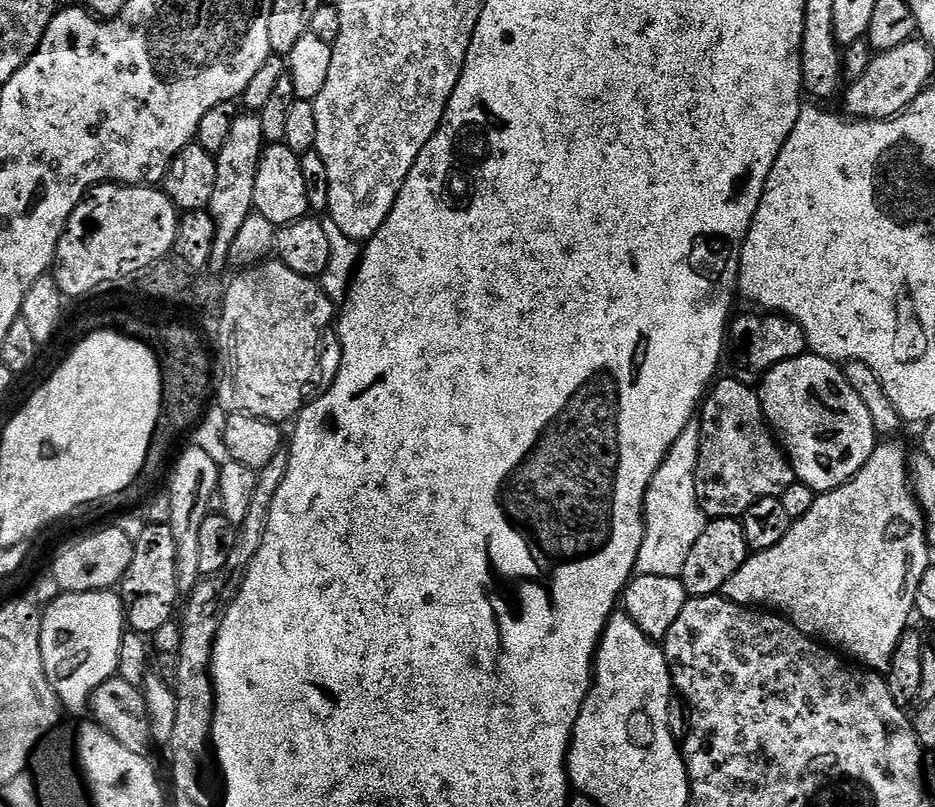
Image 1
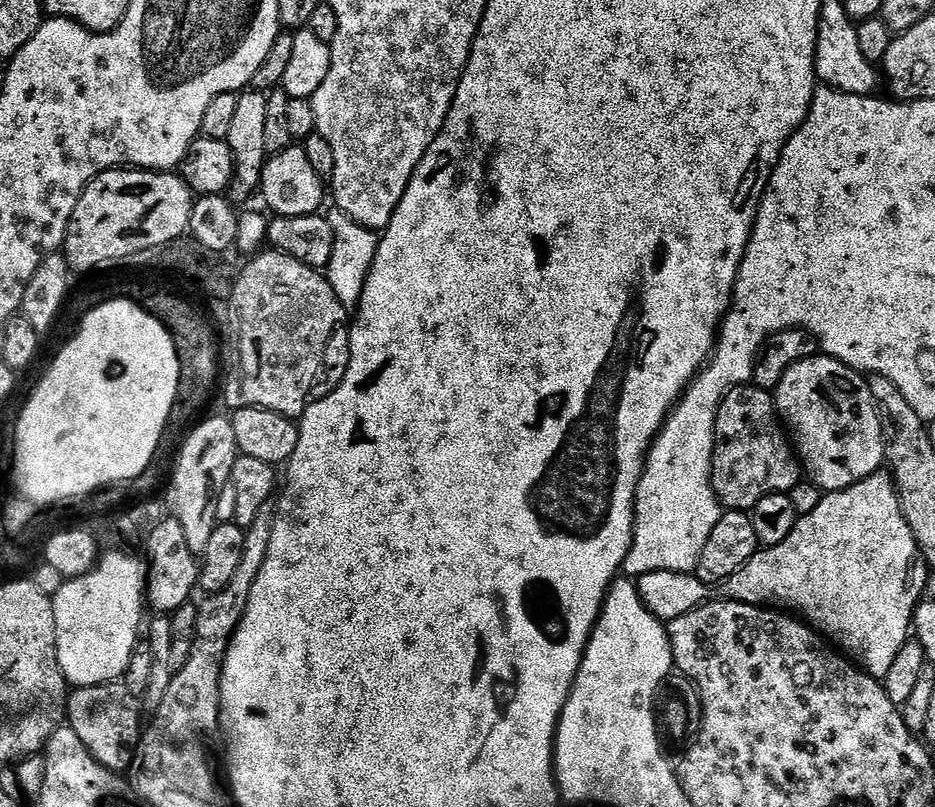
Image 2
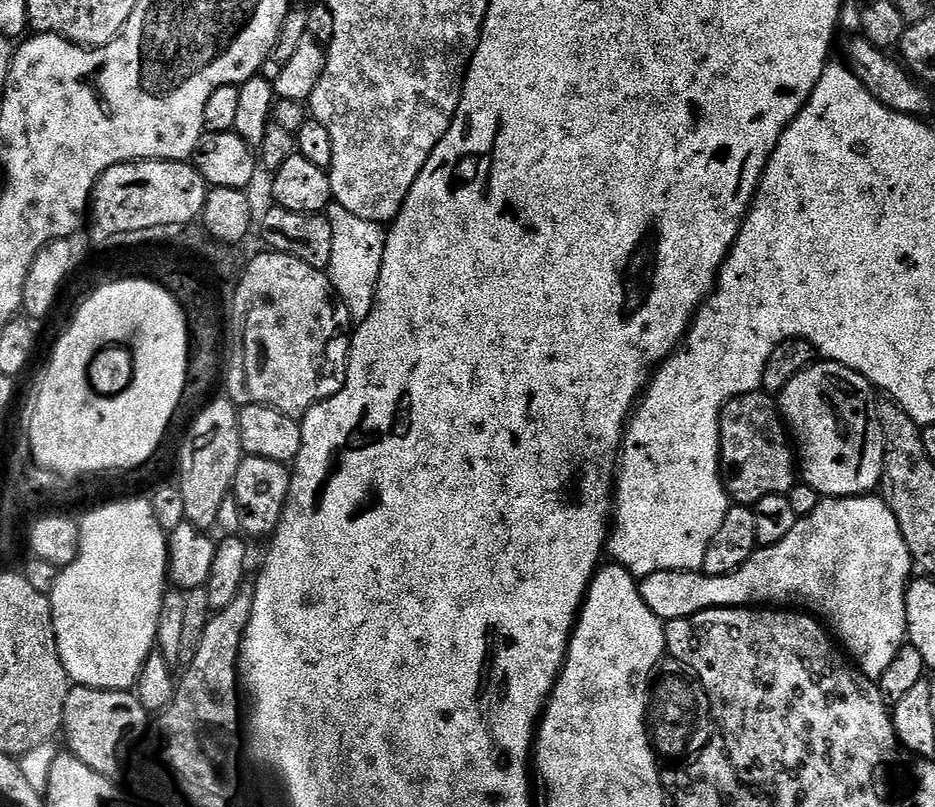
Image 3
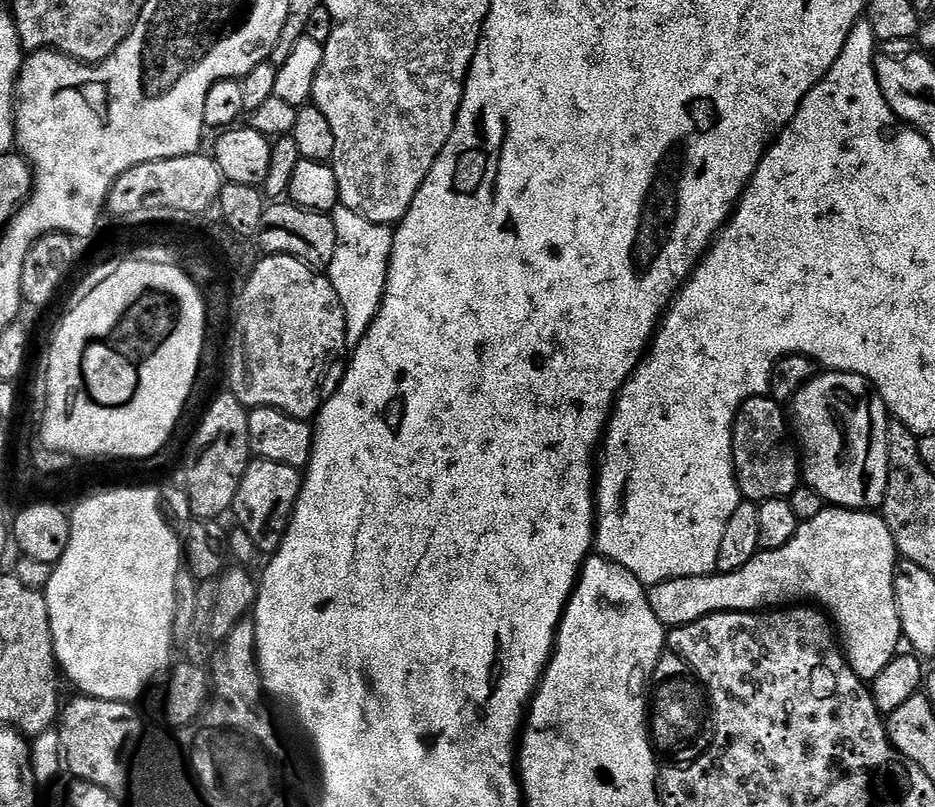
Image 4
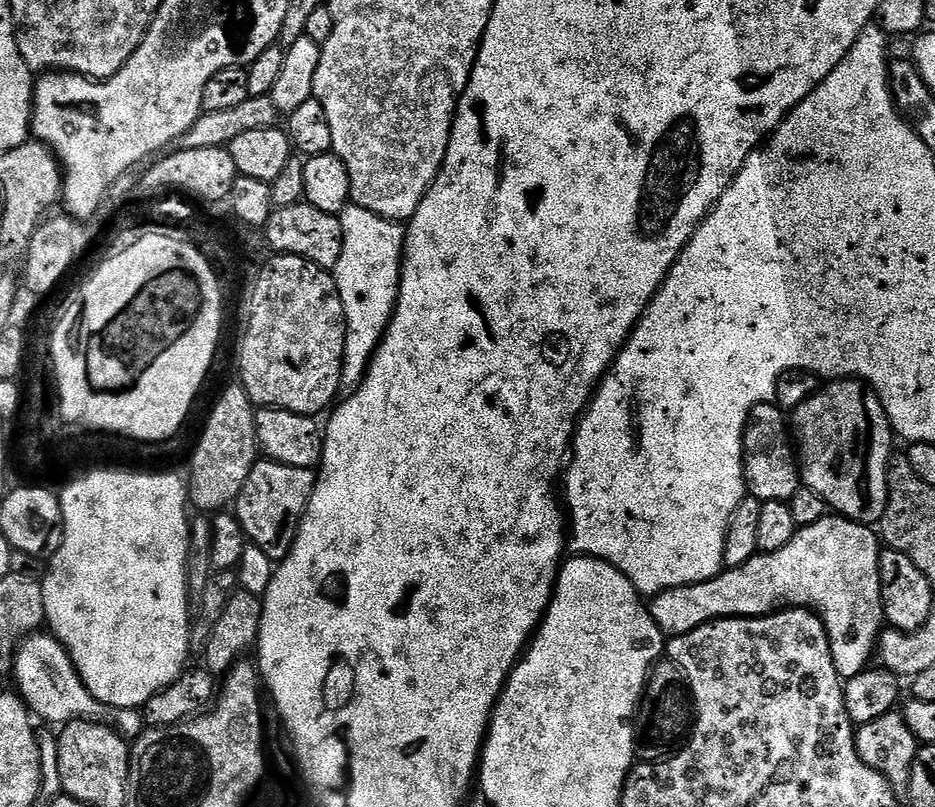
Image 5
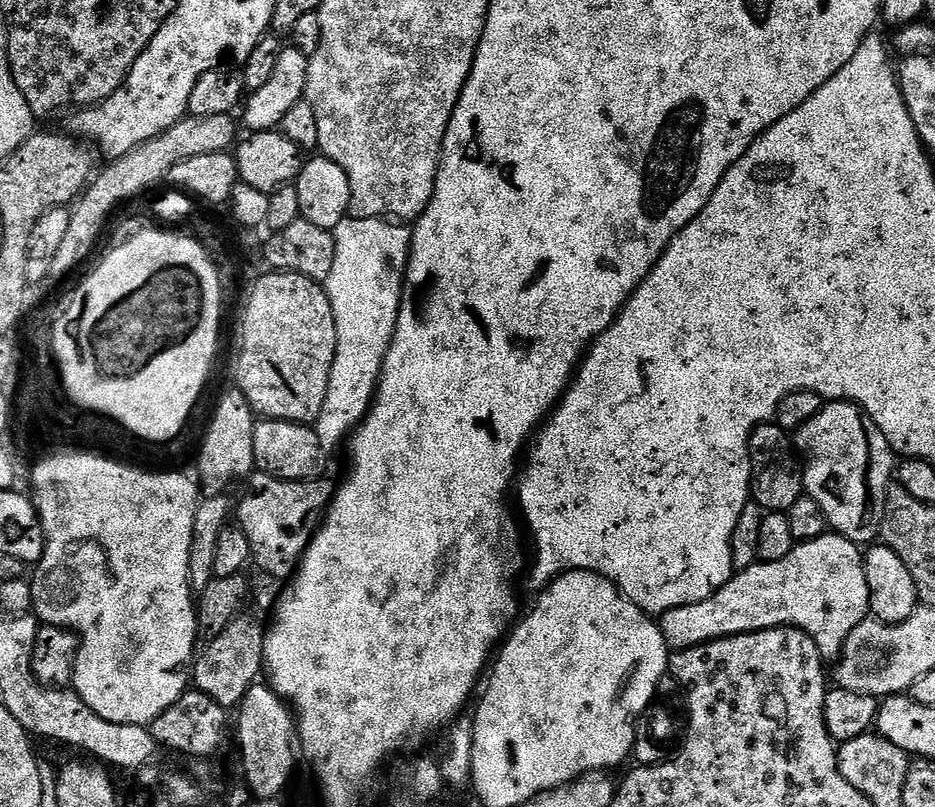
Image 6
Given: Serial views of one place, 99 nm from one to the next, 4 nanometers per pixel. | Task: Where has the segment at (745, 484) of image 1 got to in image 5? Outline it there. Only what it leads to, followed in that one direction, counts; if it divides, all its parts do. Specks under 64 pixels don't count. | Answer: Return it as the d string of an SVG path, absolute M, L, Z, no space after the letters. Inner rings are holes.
M769 402L767 404L756 404L750 410L750 414L748 415L748 421L746 422L746 426L744 427L744 471L746 473L746 492L749 497L753 500L759 500L761 502L766 500L782 500L787 502L792 495L798 491L802 486L802 468L798 463L798 452L794 447L794 436L790 431L790 420L786 415L785 409L776 407L775 403Z

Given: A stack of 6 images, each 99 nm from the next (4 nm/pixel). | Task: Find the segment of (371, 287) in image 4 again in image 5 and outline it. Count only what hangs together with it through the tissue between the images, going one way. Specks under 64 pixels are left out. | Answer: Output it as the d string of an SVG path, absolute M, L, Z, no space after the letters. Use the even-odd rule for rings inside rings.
M349 204L339 215L343 230L343 248L332 269L336 289L342 298L344 312L344 352L340 383L355 389L368 371L376 347L388 324L400 290L400 265L403 264L405 229L397 222L386 220L365 208Z

